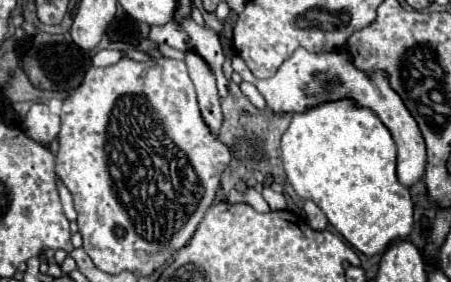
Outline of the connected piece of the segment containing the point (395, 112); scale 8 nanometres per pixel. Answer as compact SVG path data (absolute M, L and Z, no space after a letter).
M299 47L281 65L281 69L269 79L255 79L239 57L233 57L233 69L245 81L255 83L259 93L265 97L267 105L279 113L293 113L293 111L309 109L309 105L319 105L321 101L335 101L337 97L353 97L359 105L369 107L373 113L377 113L377 117L391 131L395 145L397 145L397 179L399 179L399 183L405 187L411 187L425 175L427 149L425 149L425 141L421 137L421 131L419 131L415 119L403 105L401 97L397 97L397 93L393 93L393 89L389 89L389 81L385 81L385 73L373 73L373 77L365 77L365 73L361 73L361 69L357 69L353 65L353 61L349 61L347 51L309 53L307 49Z

